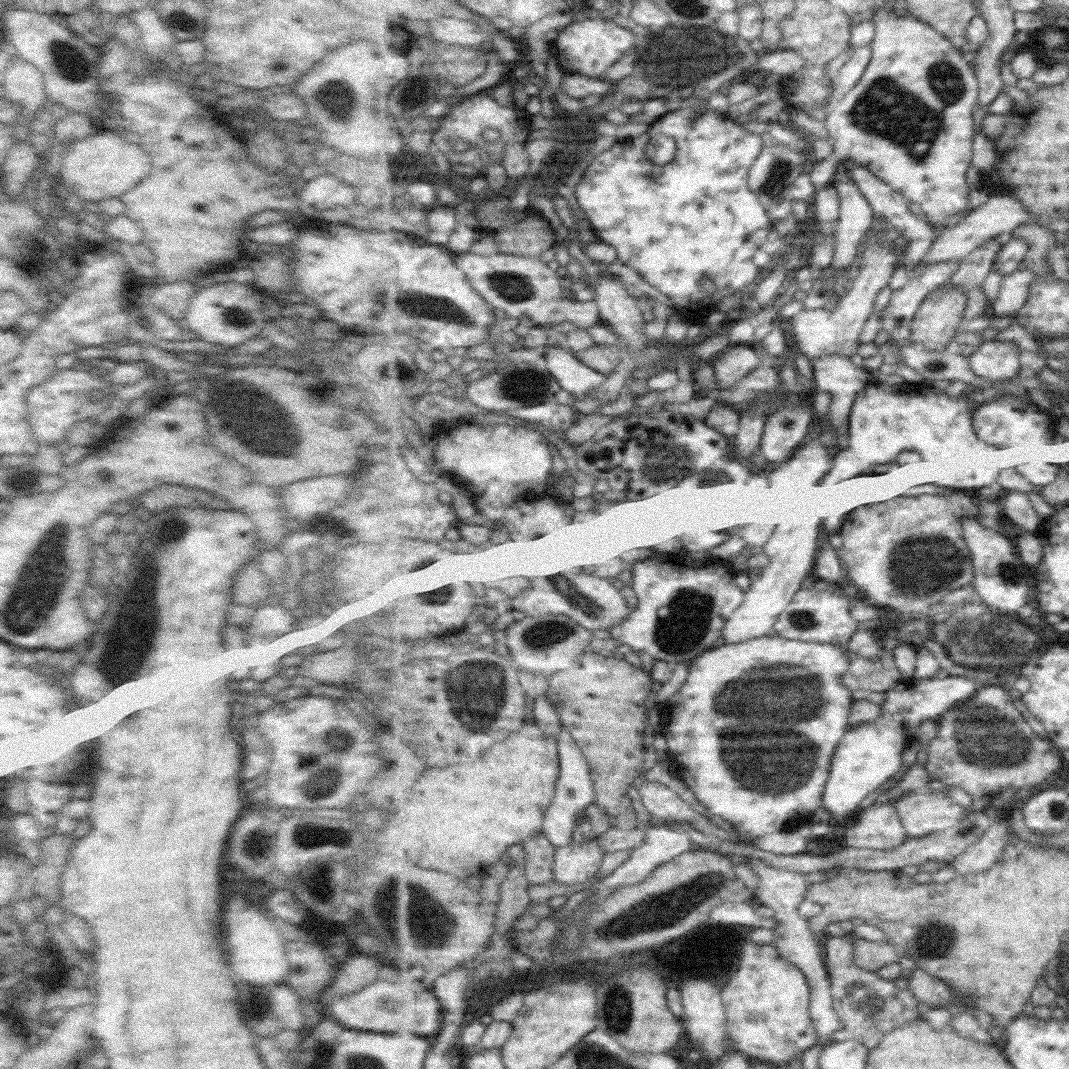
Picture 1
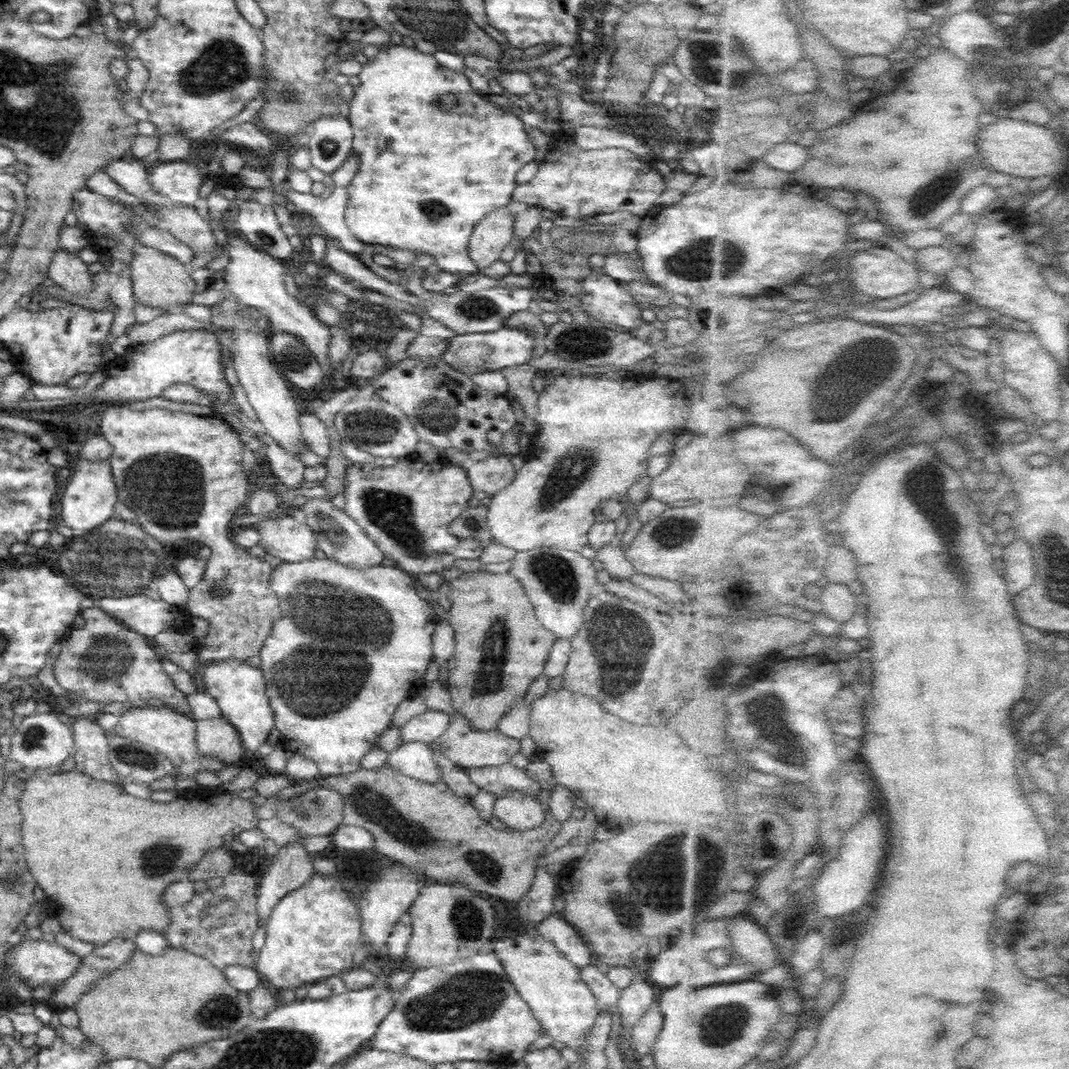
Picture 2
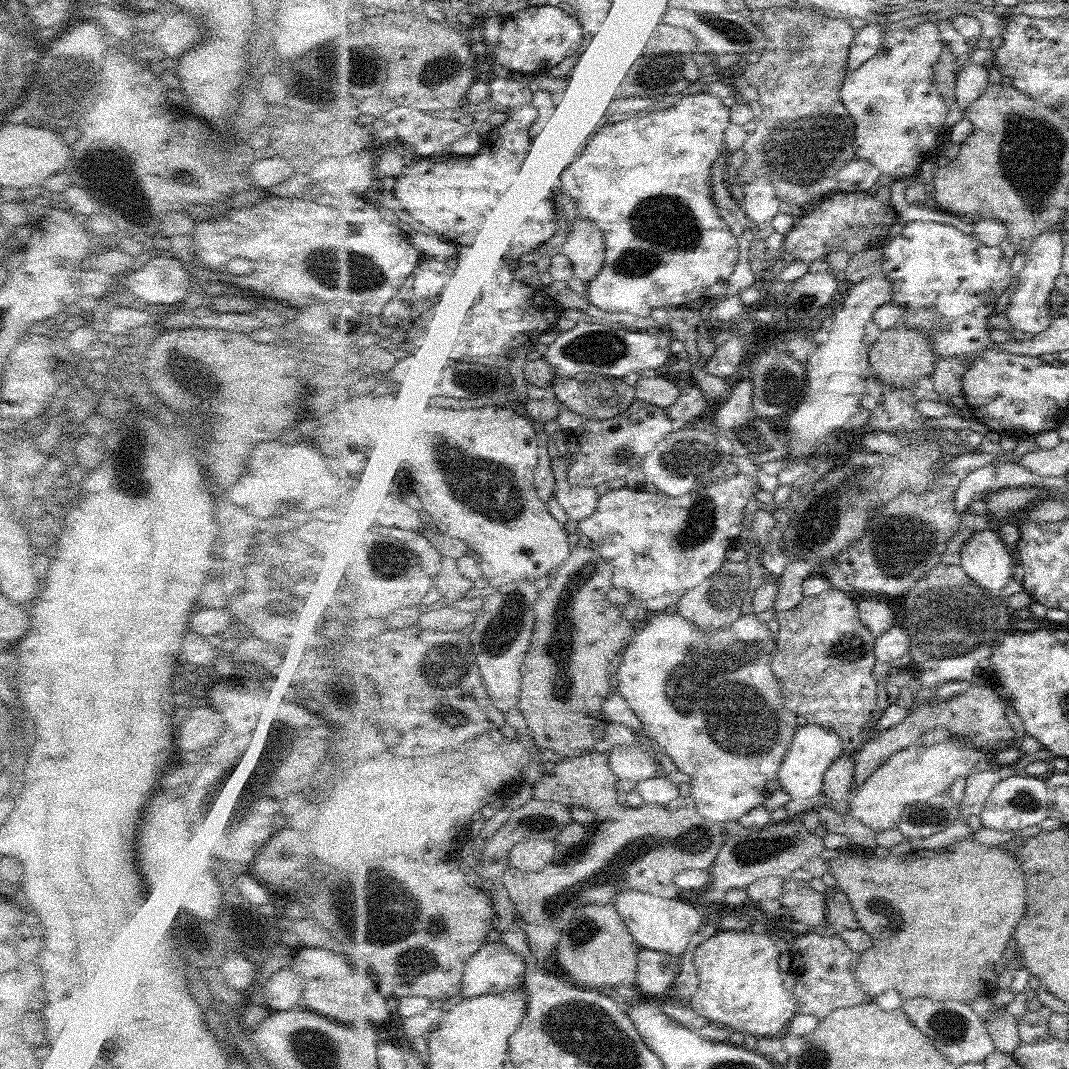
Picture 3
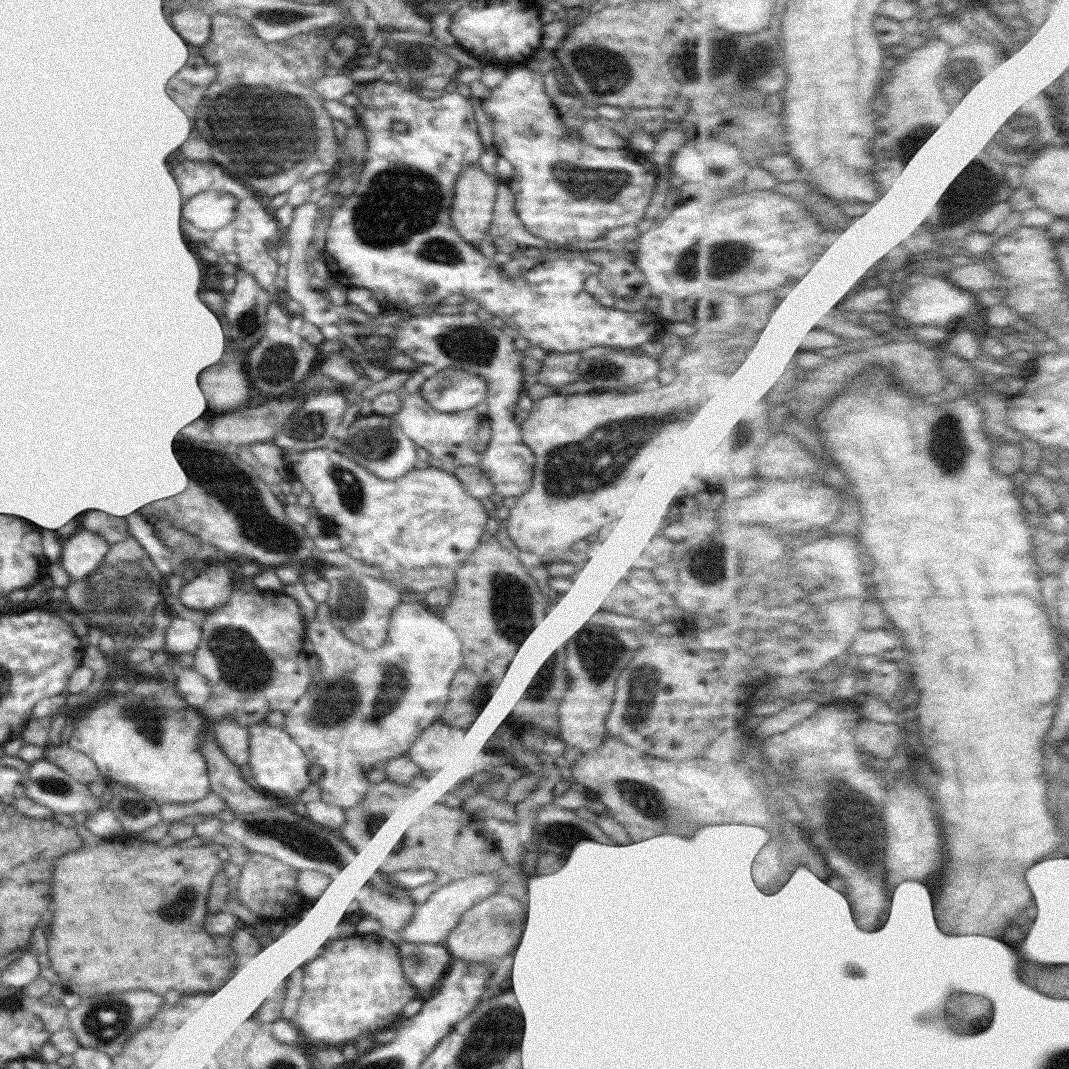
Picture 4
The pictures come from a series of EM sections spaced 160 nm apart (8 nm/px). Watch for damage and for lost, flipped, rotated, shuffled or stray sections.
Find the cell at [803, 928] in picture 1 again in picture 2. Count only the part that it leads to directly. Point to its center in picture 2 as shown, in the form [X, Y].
[290, 868]

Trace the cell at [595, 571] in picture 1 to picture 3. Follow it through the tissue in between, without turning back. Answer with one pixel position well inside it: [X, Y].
[578, 502]

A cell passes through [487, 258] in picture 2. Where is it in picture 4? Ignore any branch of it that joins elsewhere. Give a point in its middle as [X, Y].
[470, 212]

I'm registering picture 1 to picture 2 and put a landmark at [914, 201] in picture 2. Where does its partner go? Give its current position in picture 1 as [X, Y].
[185, 233]

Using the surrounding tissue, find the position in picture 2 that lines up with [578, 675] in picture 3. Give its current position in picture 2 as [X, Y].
[485, 638]

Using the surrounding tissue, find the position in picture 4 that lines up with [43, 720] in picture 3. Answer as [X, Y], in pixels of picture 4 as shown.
[1036, 732]

